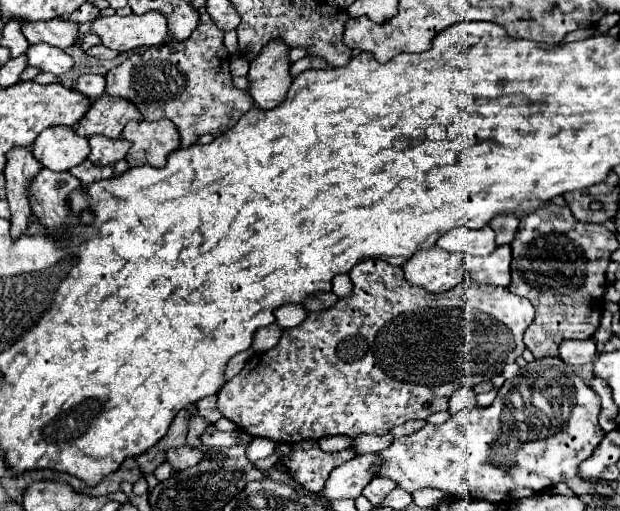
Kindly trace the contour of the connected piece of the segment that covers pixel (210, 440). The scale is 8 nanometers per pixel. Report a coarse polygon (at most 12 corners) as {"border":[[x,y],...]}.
{"border":[[209,423],[201,439],[207,447],[231,447],[253,439],[243,431],[225,433]]}

